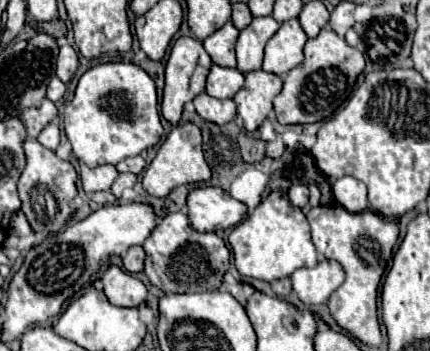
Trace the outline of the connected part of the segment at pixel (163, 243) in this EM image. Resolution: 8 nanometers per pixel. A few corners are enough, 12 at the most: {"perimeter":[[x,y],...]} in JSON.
{"perimeter":[[183,212],[143,244],[145,274],[163,292],[213,292],[229,270],[217,234]]}

